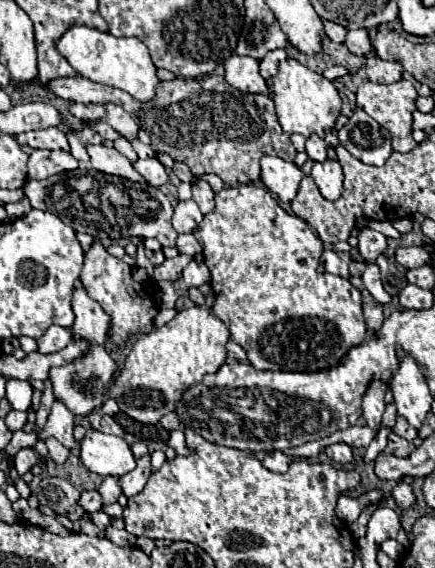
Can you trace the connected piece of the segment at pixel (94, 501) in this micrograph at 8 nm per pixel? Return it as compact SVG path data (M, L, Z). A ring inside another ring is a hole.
M94 489L94 491L84 491L82 495L80 495L80 501L78 501L88 513L92 513L92 511L100 511L102 509L102 501L100 501L100 493Z

